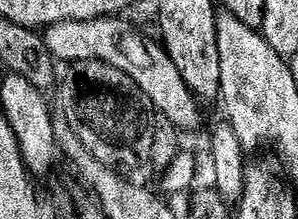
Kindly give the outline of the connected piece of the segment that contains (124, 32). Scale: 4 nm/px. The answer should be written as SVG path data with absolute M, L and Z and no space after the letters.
M106 16L82 22L56 22L44 27L43 37L58 63L108 62L125 72L150 97L156 113L173 121L179 131L186 132L192 126L199 125L202 103L183 80L179 68L175 66L175 60L171 60L164 45L156 37L148 38L143 31L136 30L123 19L121 16Z

